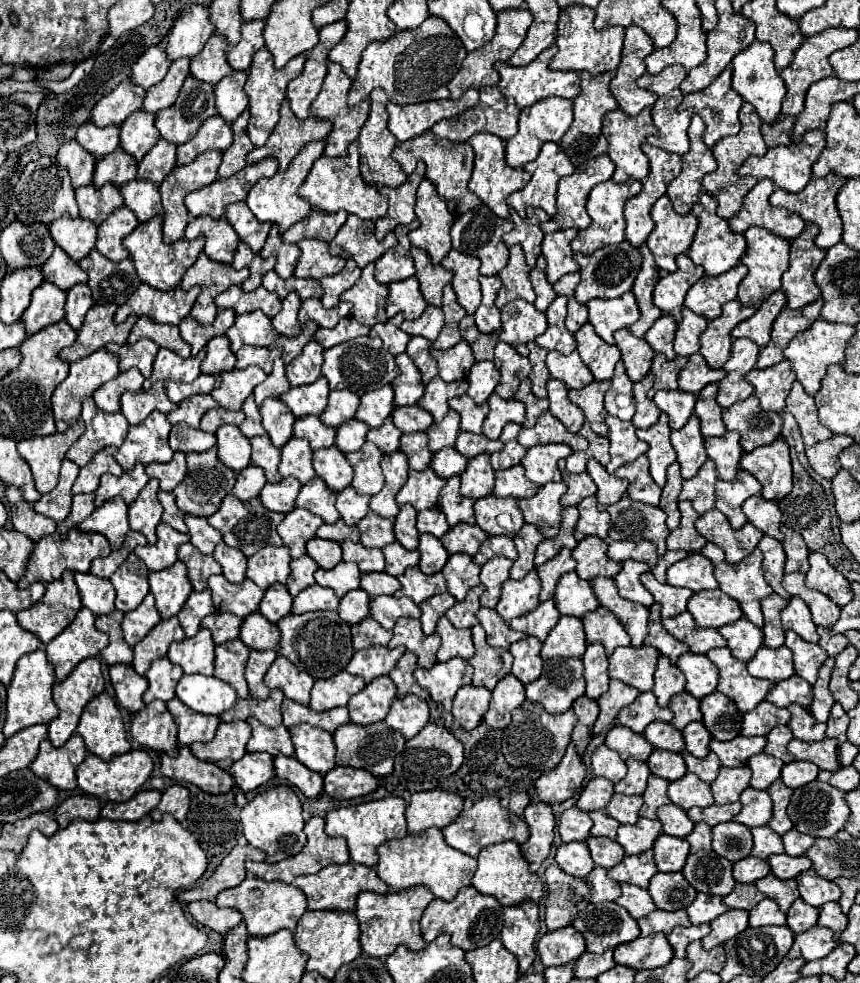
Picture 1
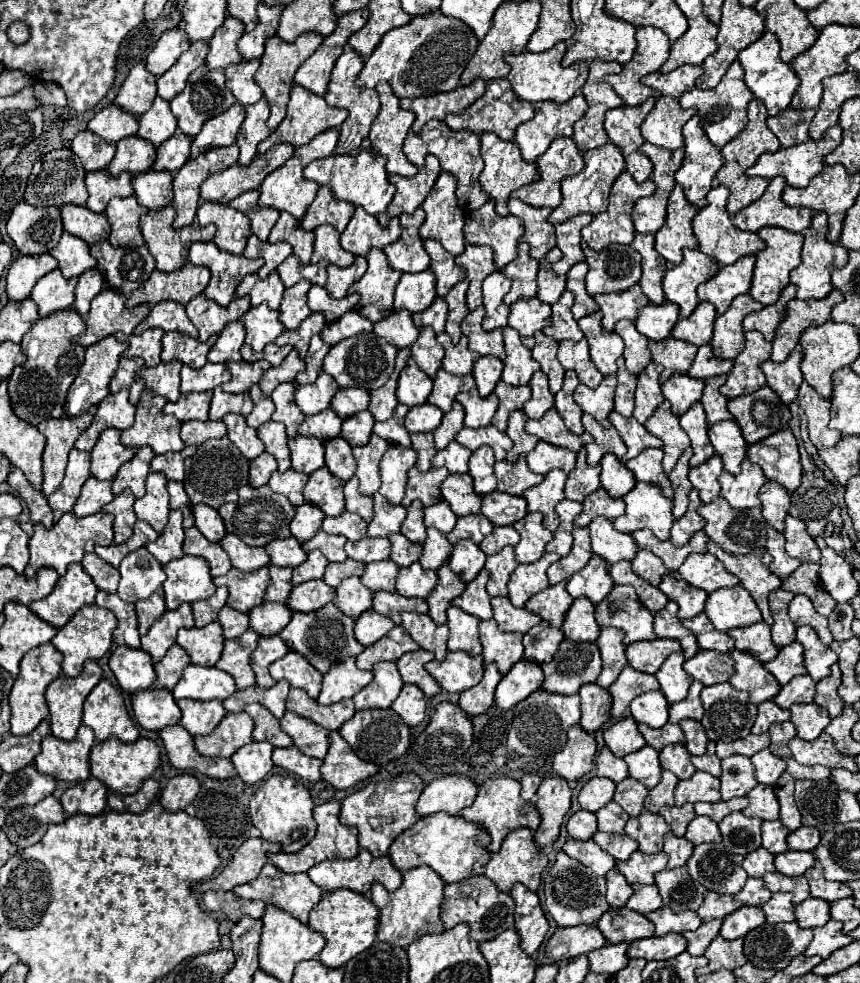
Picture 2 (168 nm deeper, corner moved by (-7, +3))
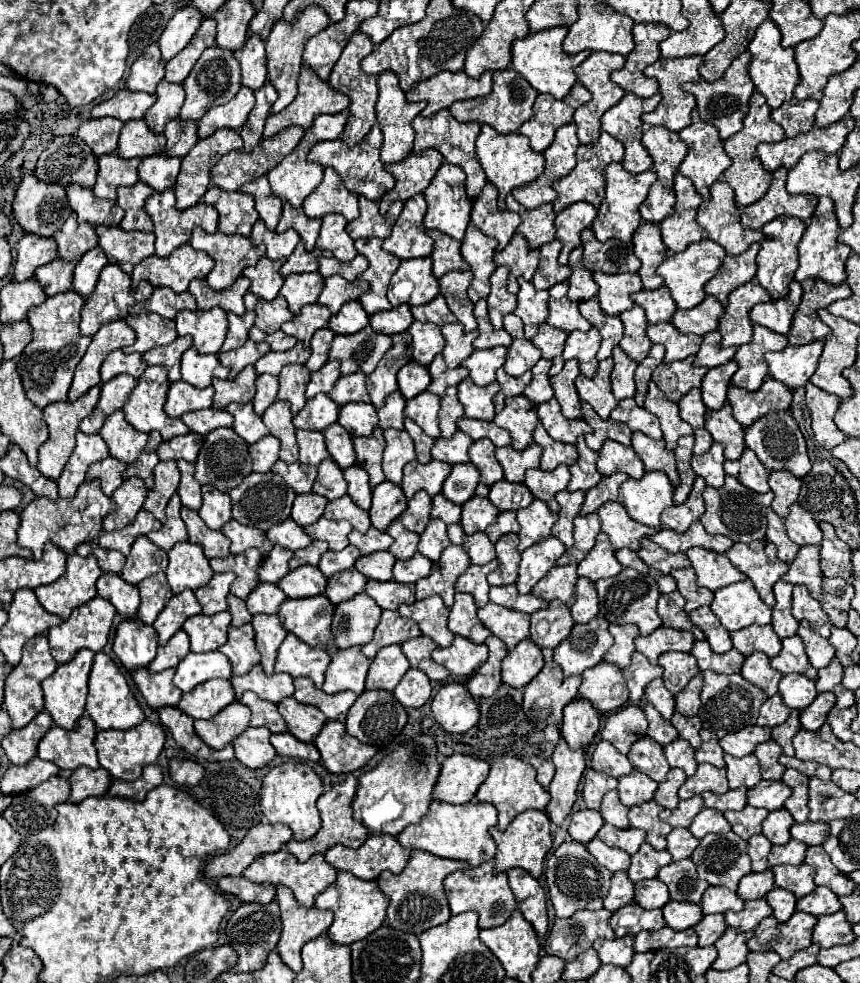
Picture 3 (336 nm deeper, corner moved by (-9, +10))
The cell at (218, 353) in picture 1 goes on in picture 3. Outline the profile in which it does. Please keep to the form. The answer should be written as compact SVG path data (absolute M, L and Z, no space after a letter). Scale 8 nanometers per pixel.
M248 310L244 316L236 316L232 312L228 314L228 336L226 336L226 340L224 340L222 348L220 348L222 352L236 350L248 340L248 330L254 324L254 316L256 314L252 310Z

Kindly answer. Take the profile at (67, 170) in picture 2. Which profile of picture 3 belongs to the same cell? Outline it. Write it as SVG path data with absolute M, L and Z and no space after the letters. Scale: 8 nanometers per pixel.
M58 136L40 154L36 164L36 178L48 184L82 184L92 188L96 182L98 158L92 148L74 136Z

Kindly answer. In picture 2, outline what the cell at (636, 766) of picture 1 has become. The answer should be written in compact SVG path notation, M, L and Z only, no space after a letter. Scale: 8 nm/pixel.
M644 747L632 755L626 755L624 757L626 765L628 765L628 771L630 771L630 777L644 783L648 789L656 787L658 781L660 781L660 763L658 763L658 751L652 749L652 747Z

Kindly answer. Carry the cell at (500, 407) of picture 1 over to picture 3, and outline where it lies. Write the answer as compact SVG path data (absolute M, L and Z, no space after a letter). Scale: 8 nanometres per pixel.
M498 368L496 380L500 384L500 392L494 396L494 406L496 406L496 412L500 412L504 408L504 400L508 396L518 396L518 394L524 392L524 388L532 380L532 372L526 372L524 376L510 376L510 374L504 372L504 368Z

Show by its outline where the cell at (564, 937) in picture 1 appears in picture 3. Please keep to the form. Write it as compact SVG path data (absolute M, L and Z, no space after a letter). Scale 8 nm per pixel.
M578 910L572 918L556 918L554 926L544 942L544 950L550 956L558 956L564 962L572 962L578 954L592 948L598 938L614 938L608 910Z

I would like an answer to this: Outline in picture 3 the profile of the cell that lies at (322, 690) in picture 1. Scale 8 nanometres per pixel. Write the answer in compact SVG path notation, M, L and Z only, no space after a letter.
M350 646L334 652L332 662L326 670L326 682L322 690L326 690L328 694L336 694L344 690L362 694L368 666L370 660L362 654L360 646Z

